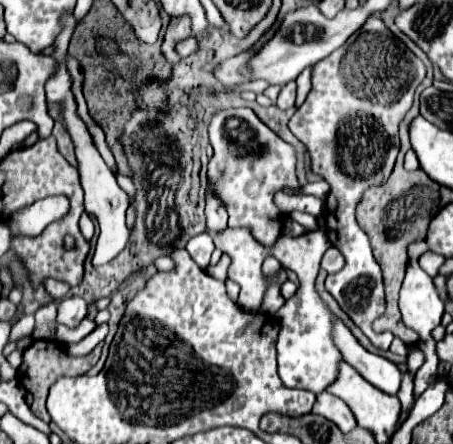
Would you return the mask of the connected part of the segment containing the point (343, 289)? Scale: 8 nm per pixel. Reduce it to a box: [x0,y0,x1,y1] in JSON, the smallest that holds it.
[289,17,427,351]

